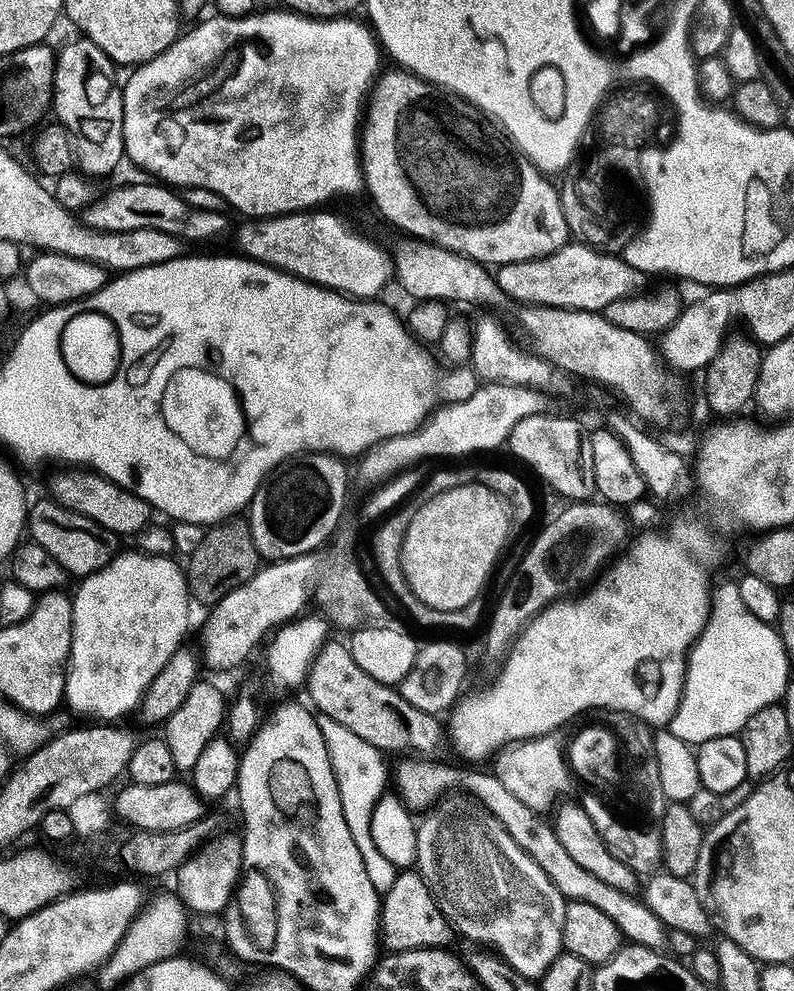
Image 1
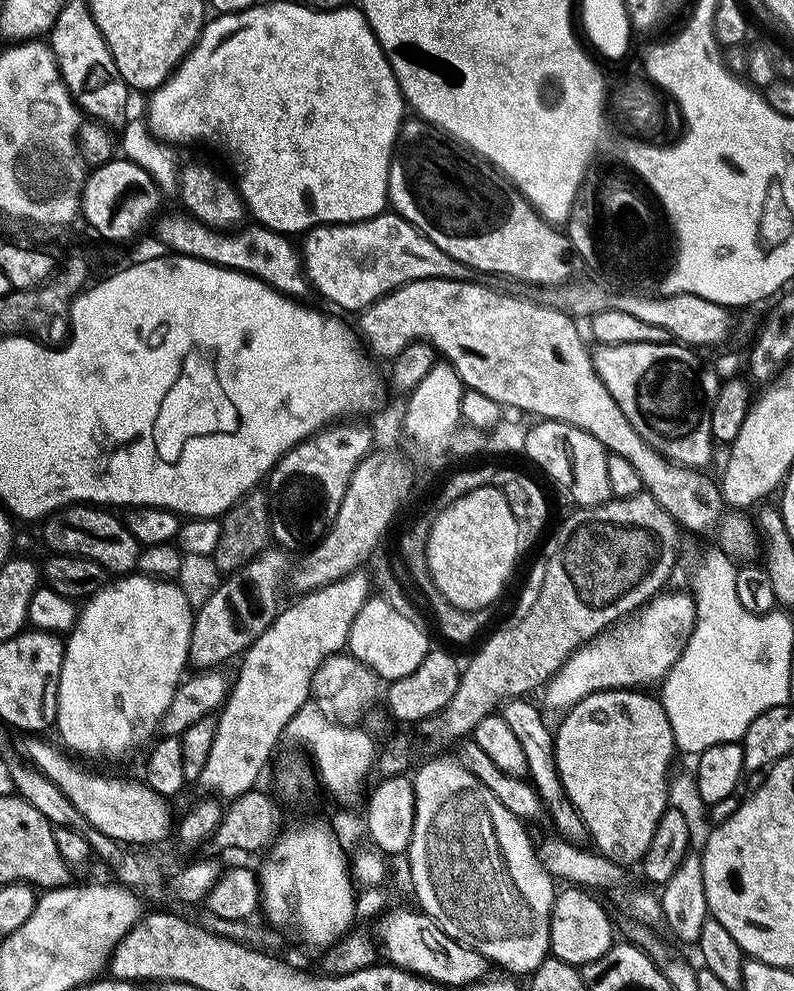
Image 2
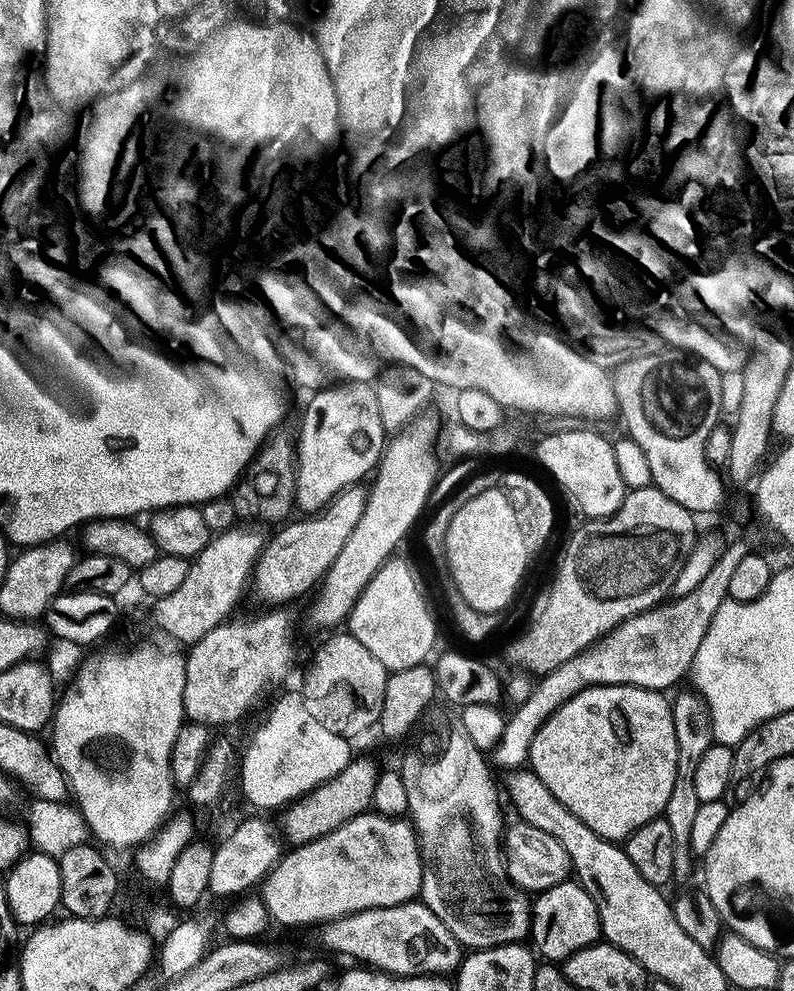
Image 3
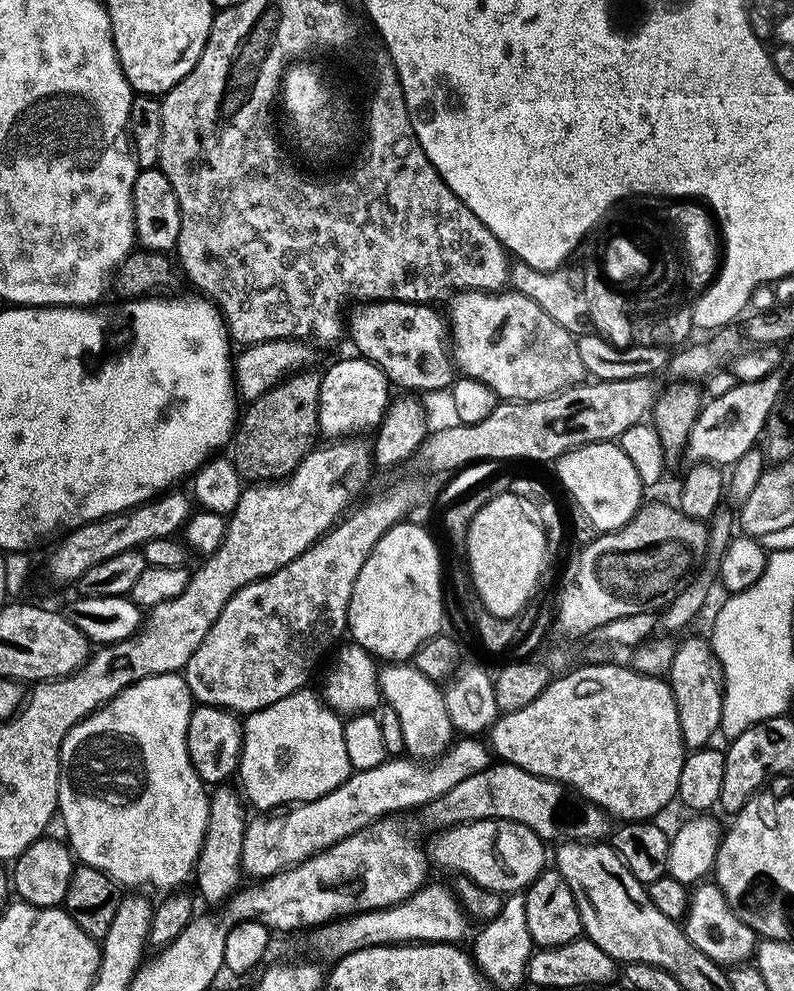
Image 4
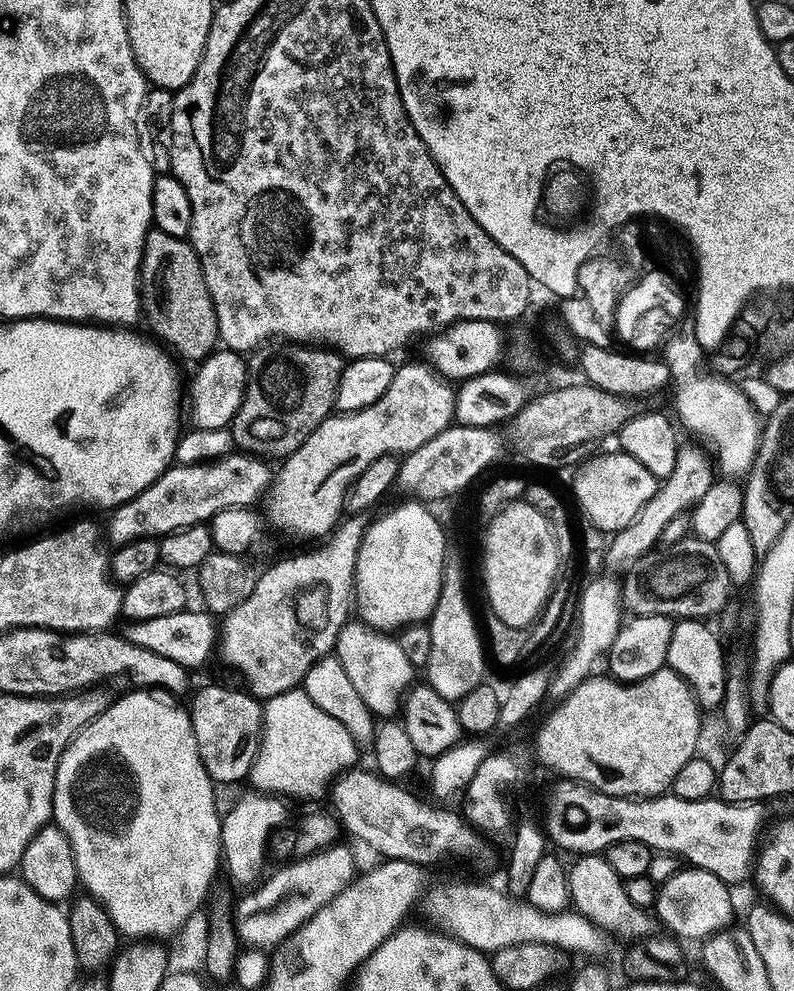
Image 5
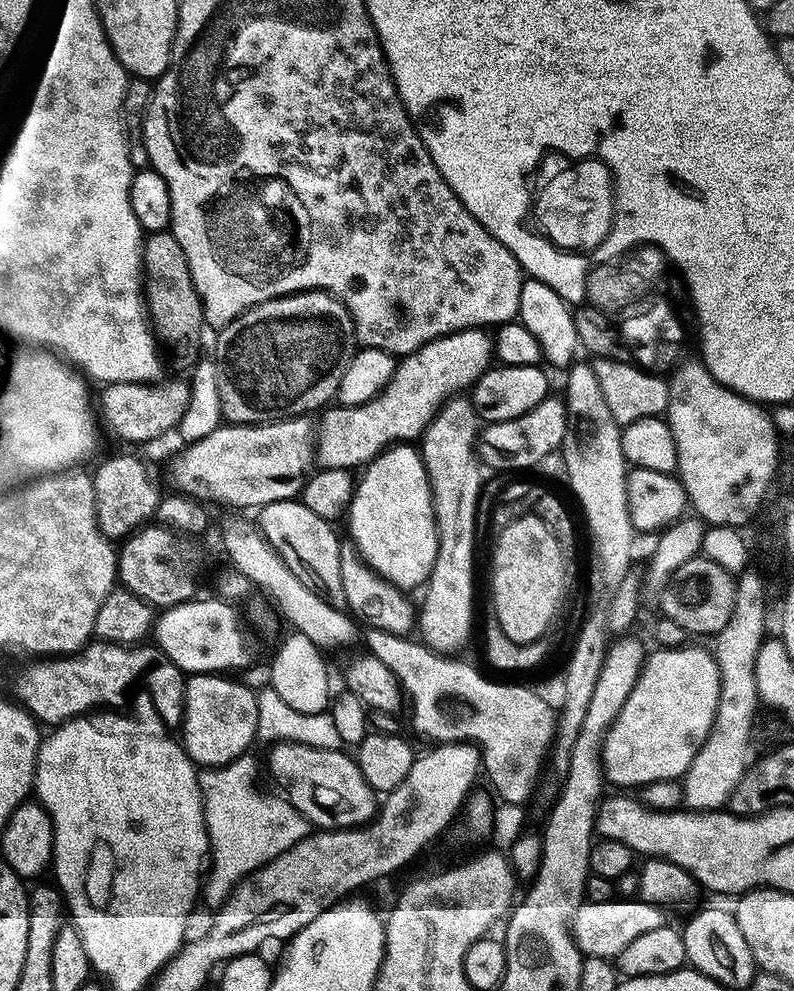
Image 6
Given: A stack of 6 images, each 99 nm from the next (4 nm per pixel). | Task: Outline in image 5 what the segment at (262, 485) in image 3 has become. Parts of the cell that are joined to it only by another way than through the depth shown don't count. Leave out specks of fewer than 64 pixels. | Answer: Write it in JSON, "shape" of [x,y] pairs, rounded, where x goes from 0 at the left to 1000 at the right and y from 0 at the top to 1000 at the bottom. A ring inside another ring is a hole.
{"shape":[[[339,345],[316,356],[311,369],[312,392],[290,431],[293,446],[304,457],[356,465],[424,415],[435,360],[408,349]]]}

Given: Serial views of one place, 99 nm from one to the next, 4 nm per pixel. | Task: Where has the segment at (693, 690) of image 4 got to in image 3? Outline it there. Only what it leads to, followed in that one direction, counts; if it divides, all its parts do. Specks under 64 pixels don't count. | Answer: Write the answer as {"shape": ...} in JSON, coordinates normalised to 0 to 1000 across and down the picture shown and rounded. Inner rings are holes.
{"shape":[[[875,697],[859,699],[851,706],[848,705],[846,724],[850,726],[850,741],[854,744],[854,785],[850,787],[849,800],[844,803],[836,825],[848,835],[850,856],[849,856],[849,884],[848,887],[855,892],[864,891],[879,876],[877,865],[872,860],[869,850],[870,839],[874,838],[875,823],[879,822],[883,809],[879,799],[874,795],[874,784],[879,779],[879,772],[884,769],[889,757],[901,751],[898,745],[898,727],[893,712],[885,702]]]}

